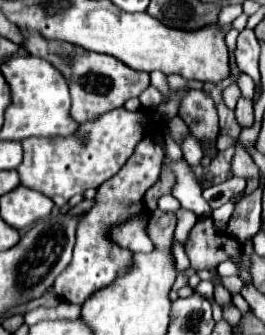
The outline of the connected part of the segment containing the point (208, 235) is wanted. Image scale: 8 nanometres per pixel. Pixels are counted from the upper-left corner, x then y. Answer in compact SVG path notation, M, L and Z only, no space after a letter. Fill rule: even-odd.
M212 218L198 220L184 246L194 266L212 266L224 260L234 260L240 266L240 244L228 234L216 232Z

